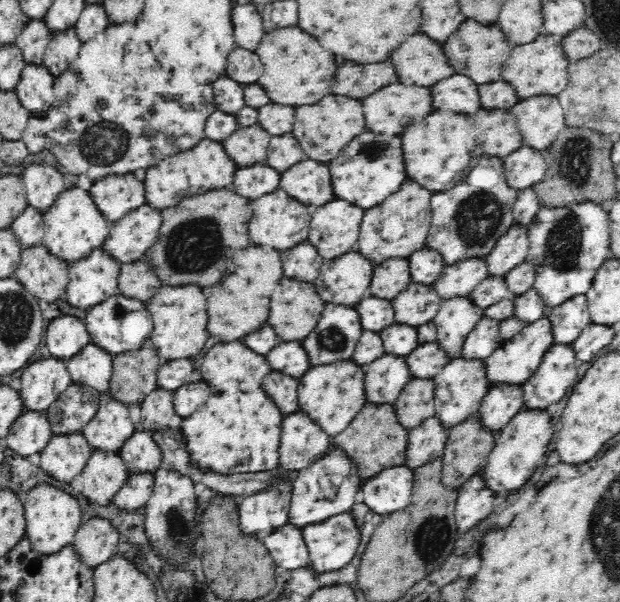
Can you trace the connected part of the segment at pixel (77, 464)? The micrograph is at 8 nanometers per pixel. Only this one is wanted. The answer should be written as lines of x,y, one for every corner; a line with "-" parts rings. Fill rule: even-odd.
82,433
53,435
46,448
40,453
39,468
54,479
56,485
67,486
70,489
70,482
82,474
93,452
93,448

